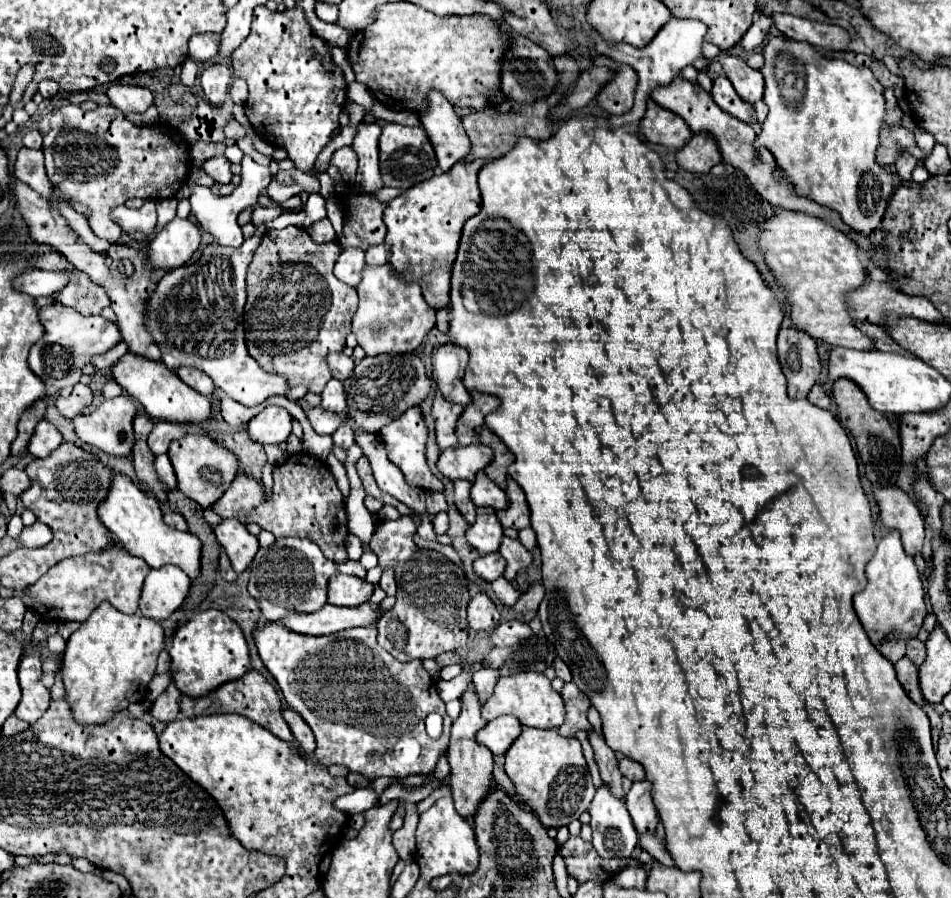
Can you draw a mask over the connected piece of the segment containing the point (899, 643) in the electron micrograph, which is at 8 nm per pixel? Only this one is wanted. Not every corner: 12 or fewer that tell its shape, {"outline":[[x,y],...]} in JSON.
{"outline":[[898,531],[878,543],[854,609],[896,663],[928,615]]}

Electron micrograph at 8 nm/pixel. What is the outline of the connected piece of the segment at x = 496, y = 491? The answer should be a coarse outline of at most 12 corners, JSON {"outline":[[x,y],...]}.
{"outline":[[484,471],[470,495],[476,507],[508,507],[506,493]]}

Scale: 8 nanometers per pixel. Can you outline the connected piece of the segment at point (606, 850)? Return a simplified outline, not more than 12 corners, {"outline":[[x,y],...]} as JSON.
{"outline":[[602,785],[590,805],[600,857],[630,857],[638,835],[626,805]]}

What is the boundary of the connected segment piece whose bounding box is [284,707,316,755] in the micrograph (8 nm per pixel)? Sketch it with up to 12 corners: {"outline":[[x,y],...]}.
{"outline":[[284,709],[296,743],[312,755],[316,741],[308,723],[294,709]]}

